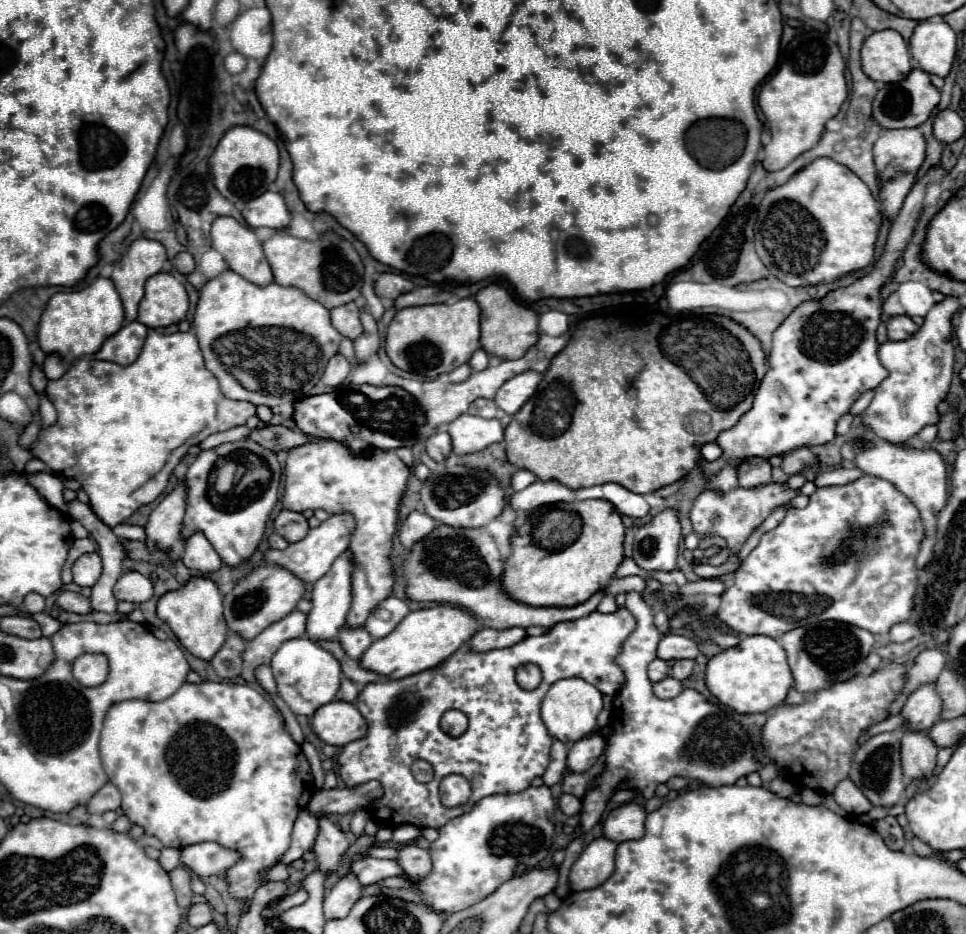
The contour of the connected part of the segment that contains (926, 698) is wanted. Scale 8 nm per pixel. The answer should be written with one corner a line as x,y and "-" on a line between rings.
935,682
917,688
903,706
903,720
911,722
915,730
929,730
941,714
941,698
937,694

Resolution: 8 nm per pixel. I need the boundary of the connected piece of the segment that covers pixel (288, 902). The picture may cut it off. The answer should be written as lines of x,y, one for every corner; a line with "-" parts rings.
299,888
295,892
288,893
286,896
281,898
274,907
276,917
288,909
303,904
308,898
307,892

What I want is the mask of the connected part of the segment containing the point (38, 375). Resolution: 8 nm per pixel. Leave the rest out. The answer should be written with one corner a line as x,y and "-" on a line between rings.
33,364
33,368
31,368
31,384
33,384
33,388
35,388
37,392
45,392
47,378
45,378
41,366
37,366
37,364

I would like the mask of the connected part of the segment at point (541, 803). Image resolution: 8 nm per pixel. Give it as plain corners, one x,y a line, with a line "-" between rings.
529,786
527,790
517,794
487,796
479,800
471,812
447,822
447,826
439,828
439,838
431,844
431,850
429,850
433,860
433,872
423,880
415,880
423,900
435,912
465,910
467,906
481,902
483,898
487,898
487,894
493,894
503,882
507,882
507,878
513,876
515,866
519,862
525,864
527,868
539,866
541,860
549,854
551,842
553,842
555,828
547,816
547,812
553,808
555,808
555,798
551,796
551,790
547,786
539,786
539,788

